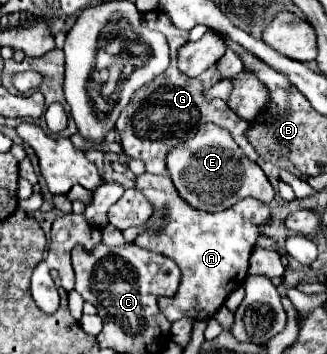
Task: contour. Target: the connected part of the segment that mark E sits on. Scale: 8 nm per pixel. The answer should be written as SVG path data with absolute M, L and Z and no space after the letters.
M205 124L195 134L195 138L179 142L167 154L165 164L177 194L197 210L221 212L247 196L257 198L265 204L275 198L275 190L269 184L265 172L259 168L259 164L243 154L243 150L231 138L229 130L215 124Z

